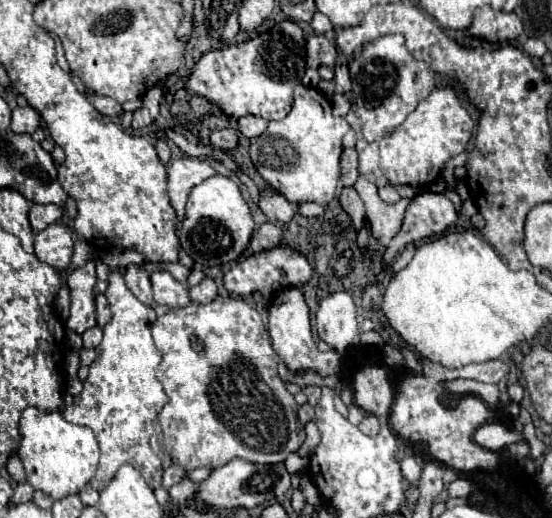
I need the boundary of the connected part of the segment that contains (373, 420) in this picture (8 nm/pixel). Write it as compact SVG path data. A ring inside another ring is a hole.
M366 415L358 427L360 427L362 433L374 437L374 435L378 433L378 429L380 429L380 427L378 427L378 417L376 417L376 415Z

